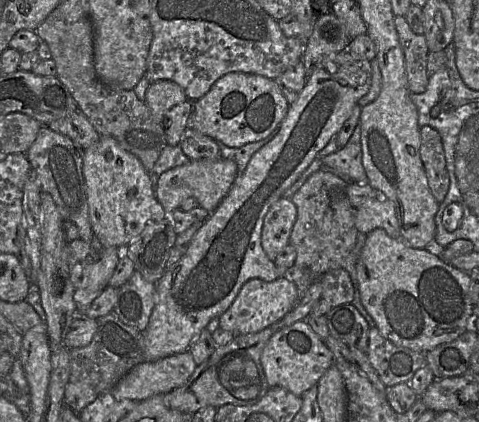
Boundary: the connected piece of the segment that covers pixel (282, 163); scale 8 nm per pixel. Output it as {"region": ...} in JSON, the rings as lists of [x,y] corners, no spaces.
{"region":[[[348,51],[329,55],[306,81],[297,100],[292,103],[280,123],[275,137],[257,151],[246,169],[237,174],[235,181],[218,208],[210,213],[203,226],[192,238],[187,251],[172,265],[156,284],[156,303],[152,310],[144,336],[143,361],[156,361],[188,350],[190,344],[212,319],[224,313],[237,297],[241,287],[250,279],[272,282],[286,276],[265,253],[262,242],[264,218],[277,200],[291,187],[317,157],[330,140],[336,139],[345,121],[360,98],[366,95],[371,86],[372,69],[368,60],[355,59]]]}

